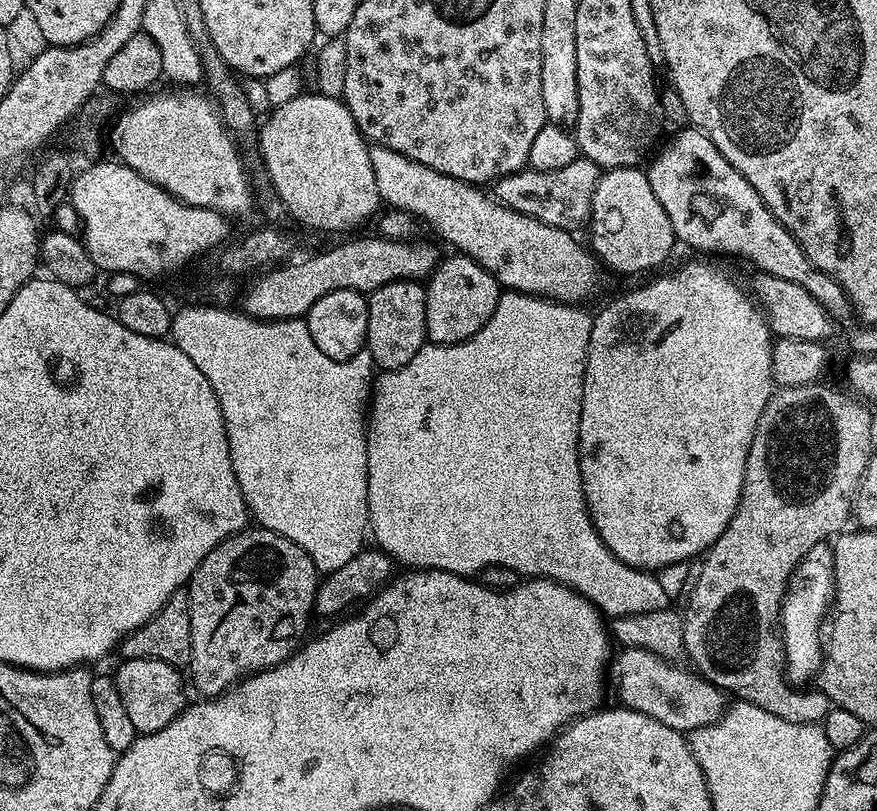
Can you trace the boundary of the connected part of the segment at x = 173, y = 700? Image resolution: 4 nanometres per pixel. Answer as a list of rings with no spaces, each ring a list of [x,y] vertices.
[[[150,658],[124,660],[121,665],[121,668],[114,672],[114,679],[122,703],[126,706],[127,717],[136,727],[137,733],[157,732],[170,726],[170,722],[174,722],[176,715],[186,707],[181,669]]]

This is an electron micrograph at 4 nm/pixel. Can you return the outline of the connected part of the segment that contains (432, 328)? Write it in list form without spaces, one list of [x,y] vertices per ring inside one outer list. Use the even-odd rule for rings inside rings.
[[[451,254],[452,256],[445,255],[441,259],[440,263],[436,265],[436,268],[432,272],[432,275],[427,277],[426,280],[426,291],[428,297],[426,298],[426,326],[428,327],[428,340],[434,344],[461,344],[463,340],[468,340],[475,332],[482,330],[482,326],[486,323],[489,318],[494,314],[494,310],[498,306],[502,295],[502,289],[500,284],[494,277],[492,277],[485,268],[482,267],[478,262],[474,262],[468,256],[462,256],[459,254]]]

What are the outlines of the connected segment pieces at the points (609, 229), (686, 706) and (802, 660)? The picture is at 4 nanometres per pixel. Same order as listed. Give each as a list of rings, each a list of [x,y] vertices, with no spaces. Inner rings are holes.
[[[639,167],[609,168],[601,175],[598,186],[594,190],[592,217],[586,225],[587,232],[592,239],[591,251],[601,265],[612,272],[648,272],[651,268],[666,263],[672,247],[677,247],[678,244],[675,232],[671,228],[670,218],[651,190],[647,171]]]
[[[625,647],[620,657],[615,657],[614,672],[616,668],[616,692],[620,695],[619,703],[625,708],[633,708],[636,712],[646,714],[662,726],[670,726],[674,730],[685,734],[691,734],[702,726],[710,726],[715,720],[720,719],[726,711],[726,696],[717,684],[705,680],[699,672],[691,667],[676,668],[673,661],[664,660],[658,654],[651,653],[650,650]]]
[[[816,543],[788,580],[781,604],[781,637],[784,642],[785,675],[794,684],[806,684],[819,675],[823,660],[822,627],[835,589],[832,544]]]

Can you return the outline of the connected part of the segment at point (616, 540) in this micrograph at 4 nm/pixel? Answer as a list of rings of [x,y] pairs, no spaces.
[[[698,258],[681,266],[677,272],[668,272],[641,288],[632,288],[616,296],[604,309],[592,318],[588,361],[584,367],[584,397],[582,414],[578,422],[578,454],[582,470],[584,497],[592,525],[598,530],[602,542],[622,562],[632,568],[660,570],[683,560],[692,560],[696,555],[707,553],[714,542],[730,526],[730,518],[738,510],[742,486],[746,478],[746,466],[762,410],[774,391],[772,378],[772,346],[774,337],[764,313],[747,291],[736,285],[736,280],[720,264],[711,264],[711,259]]]

